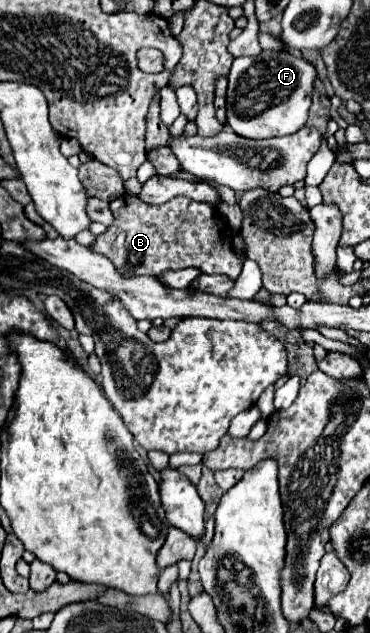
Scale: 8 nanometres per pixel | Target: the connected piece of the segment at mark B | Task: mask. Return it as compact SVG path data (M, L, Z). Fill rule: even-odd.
M124 194L110 202L110 210L114 214L114 224L108 228L106 234L96 238L92 246L94 252L108 256L122 274L142 274L142 276L158 276L160 270L182 270L182 268L198 268L202 274L224 274L230 280L236 280L242 272L242 258L232 250L232 230L220 212L202 202L194 202L184 196L176 196L162 206L148 206L138 196Z

